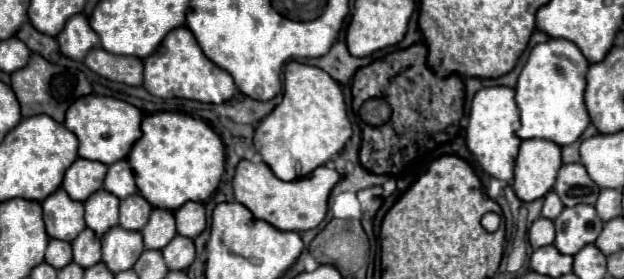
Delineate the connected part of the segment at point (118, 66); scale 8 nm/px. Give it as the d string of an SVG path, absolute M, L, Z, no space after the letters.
M96 48L88 52L84 64L106 80L122 82L128 86L142 86L142 60L140 58L116 56L116 54L108 54L104 48Z

